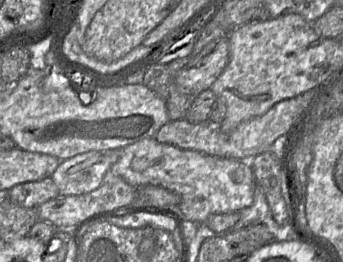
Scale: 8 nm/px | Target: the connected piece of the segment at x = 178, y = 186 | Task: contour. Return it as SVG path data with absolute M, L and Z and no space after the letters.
M154 137L146 138L144 140L138 141L134 144L130 144L124 147L123 149L121 149L121 156L119 160L111 167L111 174L114 176L121 177L127 184L133 187L144 187L144 186L153 185L153 186L165 188L169 191L172 191L178 194L181 198L180 204L177 208L172 208L172 209L180 212L184 220L189 220L189 221L195 222L196 224L204 224L205 220L210 215L213 215L213 214L227 214L227 213L239 212L244 208L250 207L253 204L254 192L257 186L255 181L255 176L249 161L210 156L194 150L184 150L170 144L159 143L156 139L154 139Z

